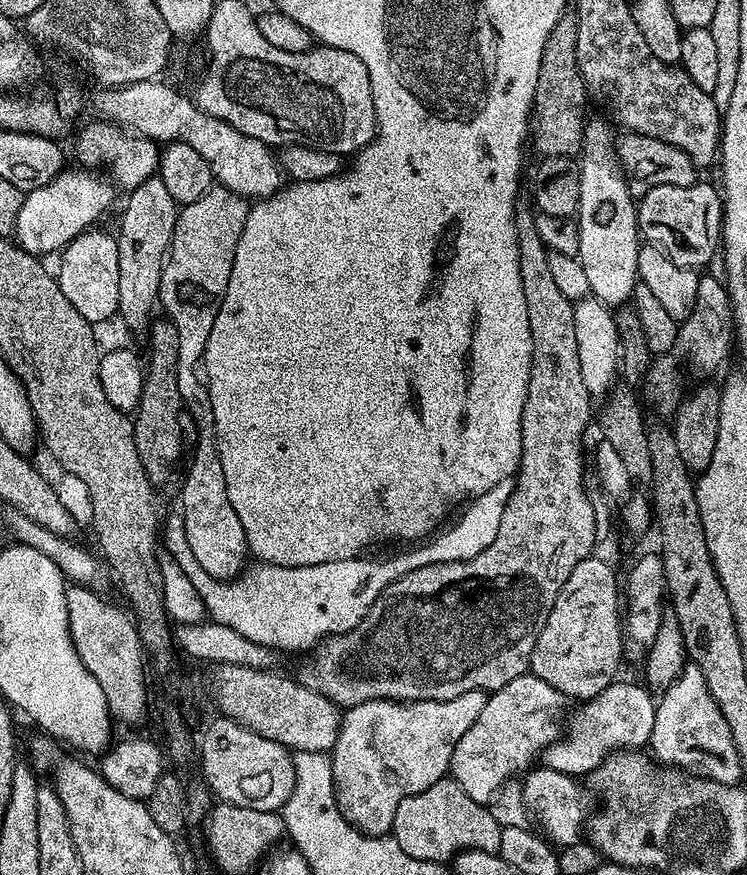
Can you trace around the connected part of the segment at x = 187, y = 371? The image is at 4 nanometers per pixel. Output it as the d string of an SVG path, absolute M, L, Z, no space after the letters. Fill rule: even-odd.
M214 186L205 196L198 198L198 202L190 202L177 211L174 238L164 261L158 301L162 312L164 308L163 315L172 320L178 330L178 390L196 423L196 454L178 492L186 542L190 542L198 566L215 580L236 579L244 571L244 559L249 559L250 553L242 522L238 522L238 514L234 506L230 506L226 474L222 474L222 458L216 445L216 423L208 386L197 372L204 359L210 330L214 330L214 318L218 318L230 282L230 270L234 270L234 254L238 250L238 238L242 238L246 226L249 207L245 197L234 194L229 188Z

